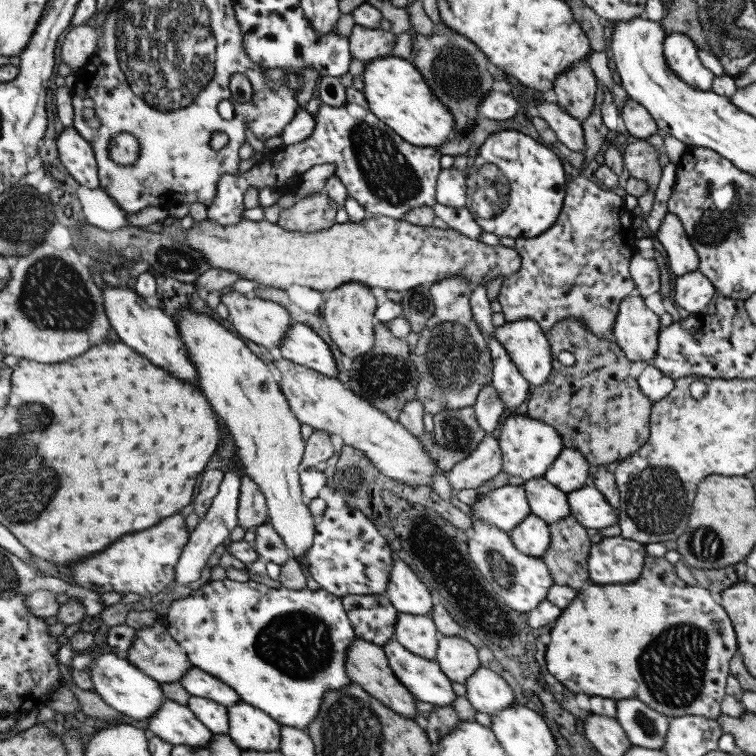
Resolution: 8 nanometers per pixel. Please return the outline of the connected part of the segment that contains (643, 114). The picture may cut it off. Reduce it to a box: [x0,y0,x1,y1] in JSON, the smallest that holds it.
[620,99,659,140]

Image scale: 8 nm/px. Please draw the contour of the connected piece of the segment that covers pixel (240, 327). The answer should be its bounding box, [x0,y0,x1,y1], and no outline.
[219,291,291,349]

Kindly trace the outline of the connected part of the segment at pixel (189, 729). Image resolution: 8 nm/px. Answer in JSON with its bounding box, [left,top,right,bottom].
[145,698,213,748]

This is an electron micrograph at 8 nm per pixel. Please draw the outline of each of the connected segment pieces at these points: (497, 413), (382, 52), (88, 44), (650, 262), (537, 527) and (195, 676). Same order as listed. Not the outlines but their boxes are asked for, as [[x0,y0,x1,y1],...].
[[472,384,505,435],[347,25,395,62],[61,25,99,70],[628,252,659,299],[508,514,549,559],[177,667,240,707]]

